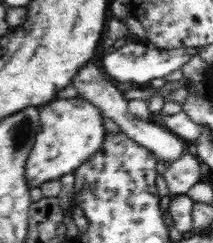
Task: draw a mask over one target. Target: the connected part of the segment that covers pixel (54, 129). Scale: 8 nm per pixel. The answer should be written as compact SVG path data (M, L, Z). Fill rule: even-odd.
M81 97L50 101L40 108L41 128L36 132L35 142L27 155L23 171L28 187L39 187L41 183L58 180L67 173L74 173L103 142L106 131L102 125L100 110Z

